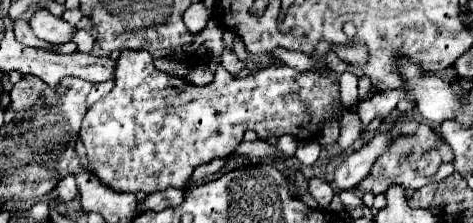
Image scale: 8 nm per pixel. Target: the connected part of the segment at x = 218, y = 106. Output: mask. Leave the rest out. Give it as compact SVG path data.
M321 41L317 44L311 58L313 58L317 64L321 64L319 70L297 72L297 70L293 70L293 68L289 68L289 66L277 66L277 64L273 64L273 66L261 68L261 70L257 70L257 72L251 72L251 74L247 74L245 78L239 78L239 76L233 76L233 74L227 74L227 72L225 72L225 74L215 74L213 82L207 84L207 86L193 86L193 84L185 82L183 78L177 78L177 76L159 72L159 70L153 66L153 56L151 56L149 52L145 52L145 50L123 50L121 56L119 56L119 60L117 60L117 64L115 64L115 88L113 88L113 92L107 94L103 100L95 102L95 104L87 110L87 114L85 114L85 118L83 118L83 124L81 124L81 130L79 130L79 136L81 136L81 140L83 140L85 148L87 148L89 172L91 172L99 182L103 182L107 188L111 188L111 190L115 190L115 192L131 192L131 194L135 194L135 192L145 192L145 194L155 194L155 192L161 192L161 190L165 190L165 188L169 188L169 186L185 190L185 188L187 188L187 182L189 182L189 178L191 178L191 174L193 174L193 170L195 170L199 164L205 164L205 162L209 162L209 160L213 160L213 158L217 158L217 156L227 156L227 154L231 154L233 148L243 140L243 132L245 132L245 130L255 130L257 136L259 136L261 140L267 140L267 138L271 138L271 136L277 136L277 138L279 138L279 136L283 136L283 134L289 134L289 136L293 136L293 138L297 138L297 140L307 140L307 142L309 142L309 140L319 140L319 138L321 138L321 132L323 132L323 126L325 126L325 124L331 124L331 122L339 122L341 116L343 116L343 112L347 112L347 108L345 108L345 106L341 104L341 100L339 100L339 82L337 82L337 74L335 74L333 70L329 70L327 64L325 64L325 54L332 49L337 53L337 50L335 50L337 46L339 45L325 41Z

